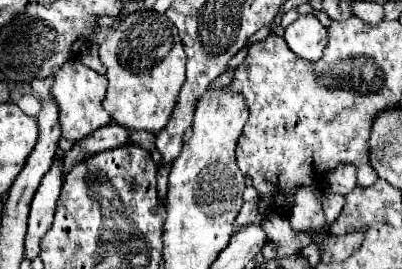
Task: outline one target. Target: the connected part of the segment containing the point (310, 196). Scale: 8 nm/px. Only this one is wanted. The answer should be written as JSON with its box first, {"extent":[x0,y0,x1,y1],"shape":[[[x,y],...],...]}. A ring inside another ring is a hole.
{"extent":[289,186,327,232],"shape":[[[303,186],[297,190],[293,214],[289,216],[289,222],[293,224],[293,230],[303,232],[307,228],[317,228],[317,230],[327,230],[327,218],[321,210],[321,196],[315,194],[311,186]]]}

